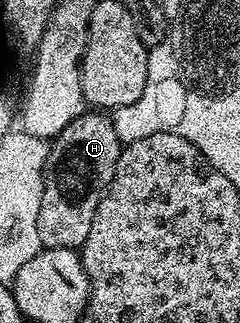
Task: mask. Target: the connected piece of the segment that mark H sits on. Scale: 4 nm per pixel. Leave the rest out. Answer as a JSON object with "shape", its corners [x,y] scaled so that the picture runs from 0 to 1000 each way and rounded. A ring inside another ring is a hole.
{"shape":[[[342,344],[308,375],[279,381],[279,393],[263,393],[263,406],[217,440],[204,464],[200,520],[213,533],[188,551],[163,619],[150,625],[163,641],[163,740],[183,768],[333,774],[338,755],[379,715],[379,678],[396,678],[396,653],[454,588],[458,567],[471,563],[508,458],[513,443],[479,406],[467,359],[433,347]]]}

